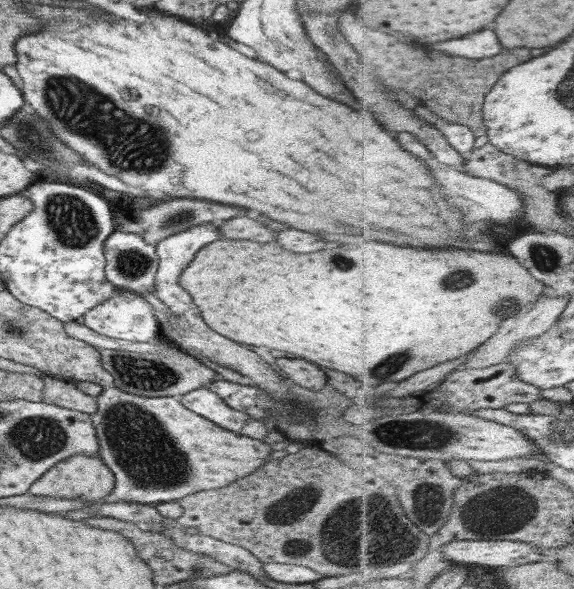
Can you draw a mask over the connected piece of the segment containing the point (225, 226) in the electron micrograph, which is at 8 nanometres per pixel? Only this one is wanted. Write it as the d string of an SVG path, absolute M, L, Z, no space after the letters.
M236 217L230 221L223 221L218 223L218 227L220 227L222 237L226 237L226 239L252 239L252 241L260 241L260 243L276 239L276 233L272 229L268 229L266 225L262 225L258 221L252 221L248 217Z

